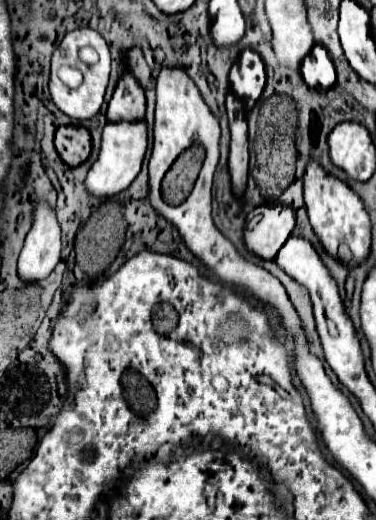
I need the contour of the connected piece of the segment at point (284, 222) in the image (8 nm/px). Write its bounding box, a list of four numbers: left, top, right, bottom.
[245,206,297,260]

